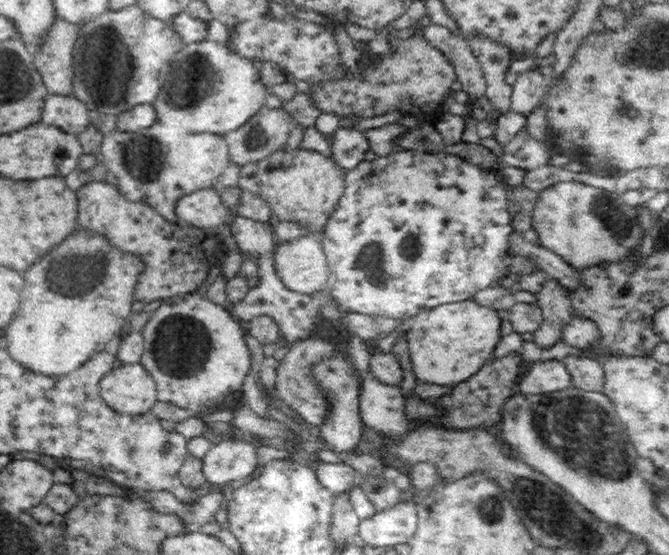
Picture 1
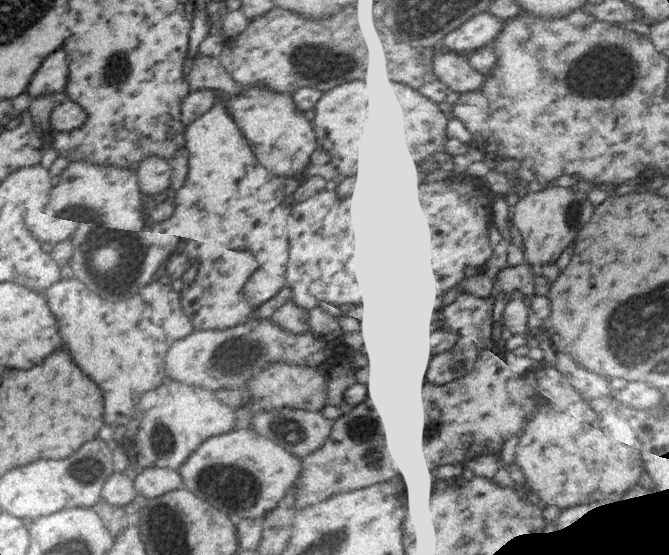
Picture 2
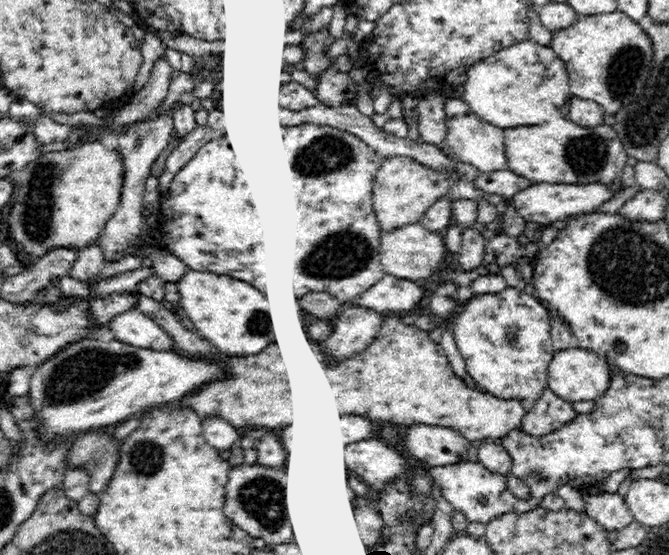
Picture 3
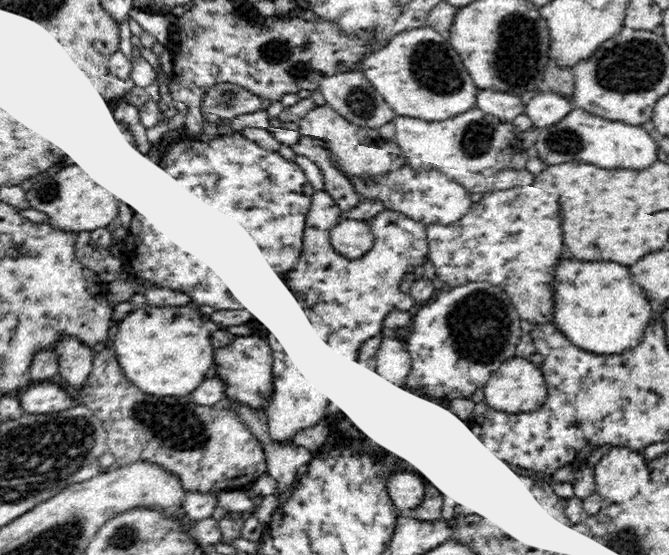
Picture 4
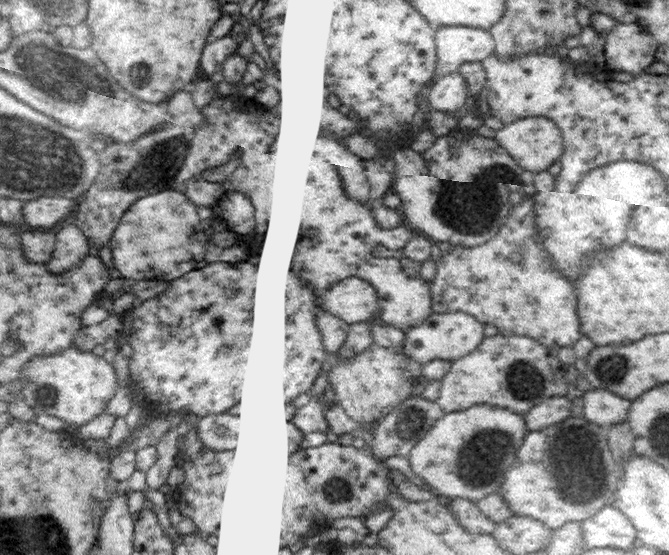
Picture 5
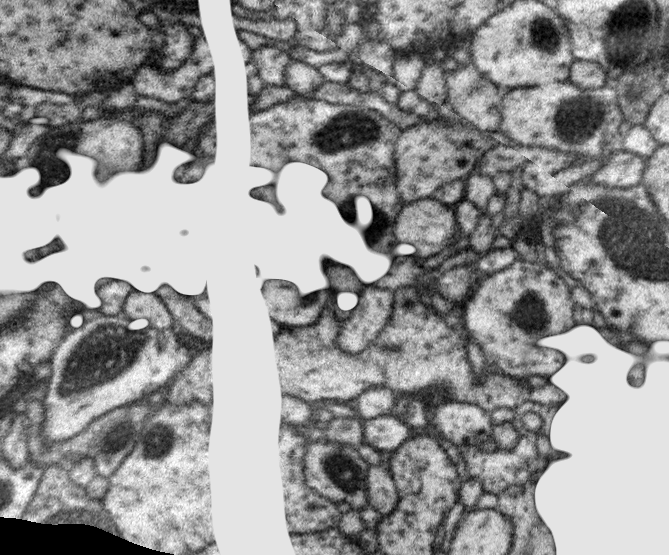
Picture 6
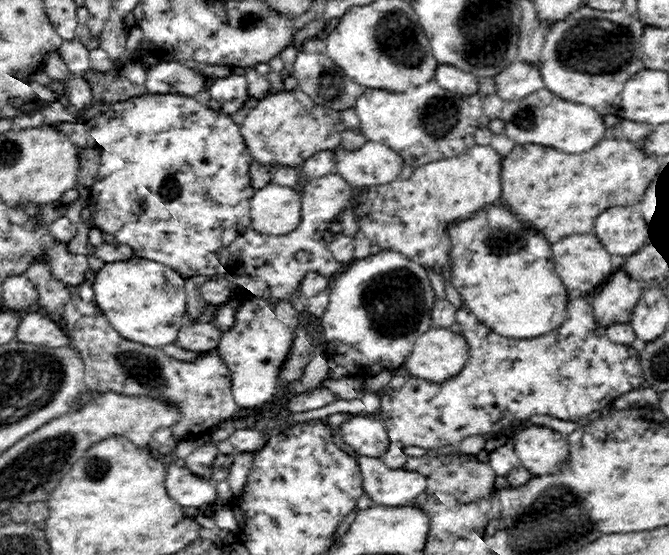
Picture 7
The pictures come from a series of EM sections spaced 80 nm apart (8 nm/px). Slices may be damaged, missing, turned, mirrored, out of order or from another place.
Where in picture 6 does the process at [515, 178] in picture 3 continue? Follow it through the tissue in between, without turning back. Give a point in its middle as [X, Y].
[506, 158]

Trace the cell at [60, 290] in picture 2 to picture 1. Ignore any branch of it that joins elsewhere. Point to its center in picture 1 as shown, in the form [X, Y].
[176, 259]

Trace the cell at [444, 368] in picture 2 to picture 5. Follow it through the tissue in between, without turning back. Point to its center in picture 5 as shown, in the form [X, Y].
[221, 431]

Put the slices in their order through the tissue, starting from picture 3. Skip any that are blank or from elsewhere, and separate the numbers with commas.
3, 6, 1, 7, 5, 4, 2

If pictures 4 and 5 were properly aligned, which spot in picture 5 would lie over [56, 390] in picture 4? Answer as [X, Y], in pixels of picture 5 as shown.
[48, 217]

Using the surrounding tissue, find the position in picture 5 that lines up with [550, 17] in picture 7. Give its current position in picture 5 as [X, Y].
[646, 472]

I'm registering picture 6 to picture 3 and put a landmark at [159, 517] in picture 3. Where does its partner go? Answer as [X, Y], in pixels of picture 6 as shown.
[169, 496]

